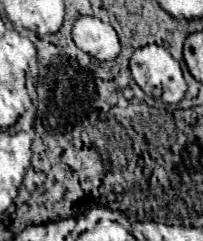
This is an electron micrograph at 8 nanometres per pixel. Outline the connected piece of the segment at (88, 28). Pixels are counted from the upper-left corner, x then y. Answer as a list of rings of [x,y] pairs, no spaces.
[[[80,17],[72,27],[72,39],[76,47],[86,51],[88,55],[108,61],[120,53],[118,35],[112,25],[102,23],[96,17]]]

